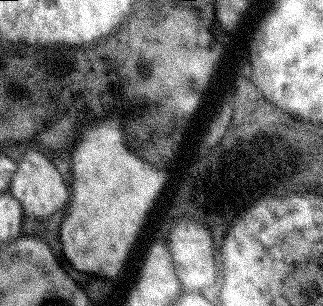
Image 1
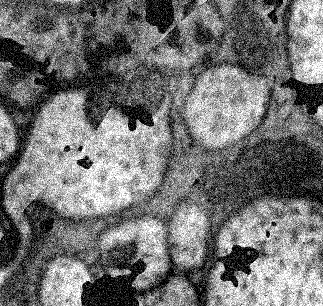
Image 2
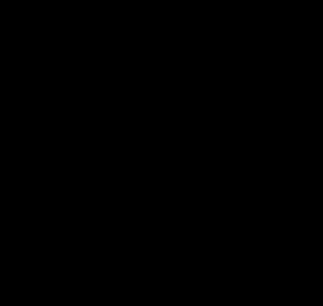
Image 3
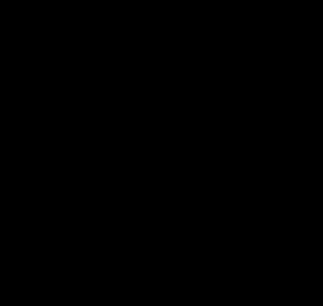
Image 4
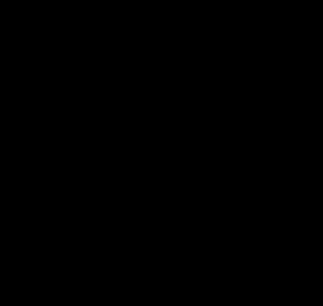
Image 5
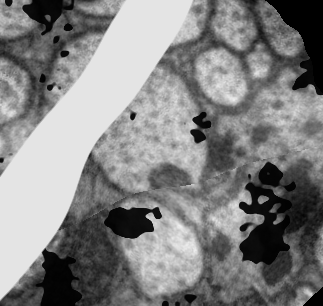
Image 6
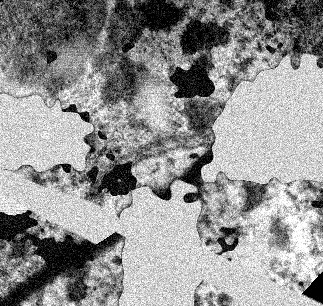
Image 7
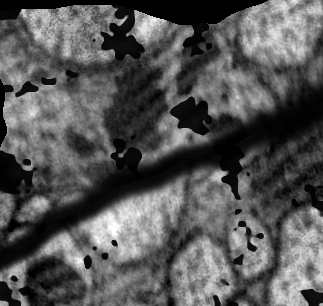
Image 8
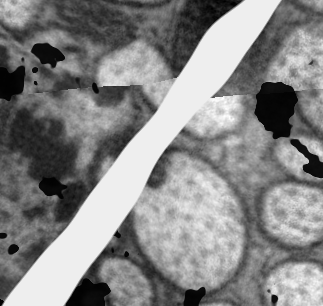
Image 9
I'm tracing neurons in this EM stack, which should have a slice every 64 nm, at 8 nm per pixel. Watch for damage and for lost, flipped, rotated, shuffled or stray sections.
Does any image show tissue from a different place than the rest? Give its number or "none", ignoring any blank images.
7

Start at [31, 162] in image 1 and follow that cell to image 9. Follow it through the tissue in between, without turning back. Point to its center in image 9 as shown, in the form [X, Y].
[130, 291]

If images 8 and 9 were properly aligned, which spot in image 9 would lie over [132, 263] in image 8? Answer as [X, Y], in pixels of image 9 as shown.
[239, 262]

